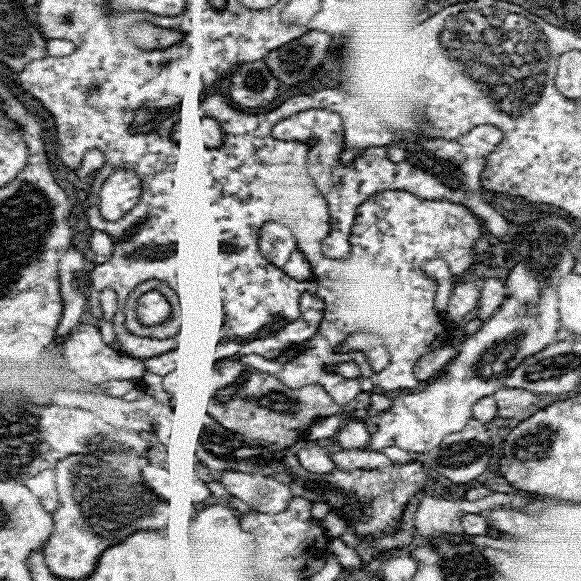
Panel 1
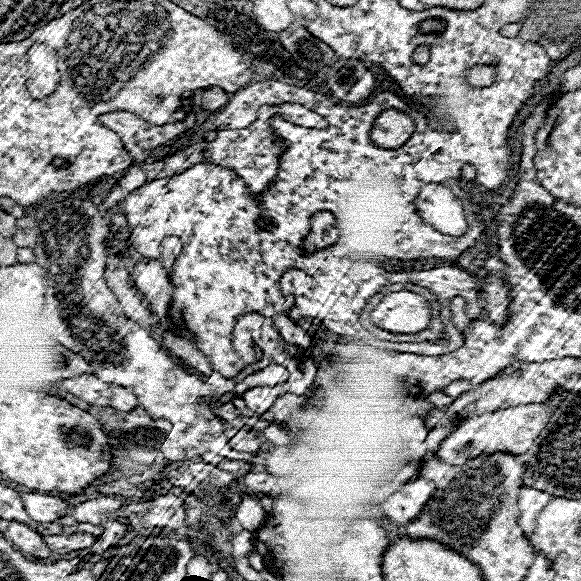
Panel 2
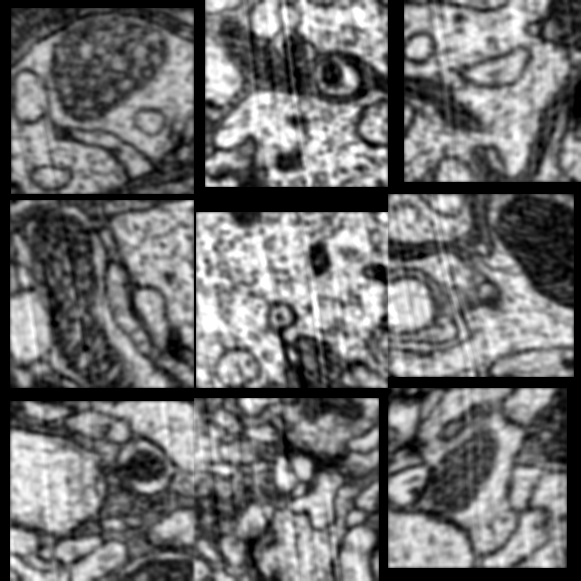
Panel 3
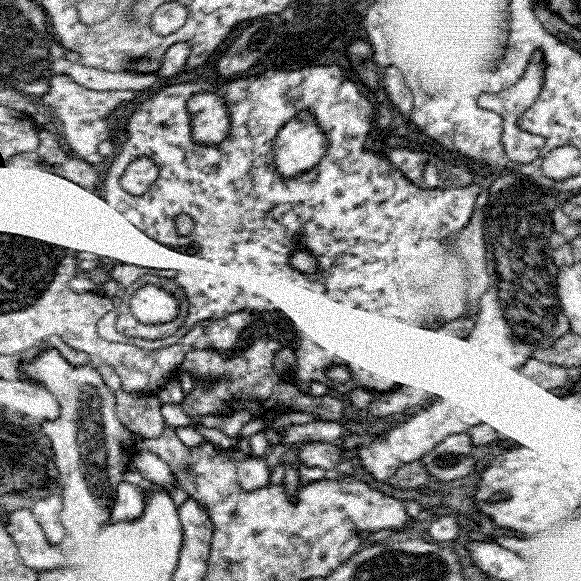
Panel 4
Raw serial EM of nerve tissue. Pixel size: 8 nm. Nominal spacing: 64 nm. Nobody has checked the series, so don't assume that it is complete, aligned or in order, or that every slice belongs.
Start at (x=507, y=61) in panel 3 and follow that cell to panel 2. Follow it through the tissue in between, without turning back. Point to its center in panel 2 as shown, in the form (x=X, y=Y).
(x=479, y=77)

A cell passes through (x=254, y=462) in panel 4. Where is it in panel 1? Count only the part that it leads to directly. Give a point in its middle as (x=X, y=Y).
(x=312, y=457)

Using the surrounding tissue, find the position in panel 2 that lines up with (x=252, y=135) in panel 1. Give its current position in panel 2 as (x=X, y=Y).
(x=348, y=129)

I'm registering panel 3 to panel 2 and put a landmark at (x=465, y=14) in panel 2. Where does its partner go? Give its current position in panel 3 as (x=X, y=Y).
(x=477, y=10)

